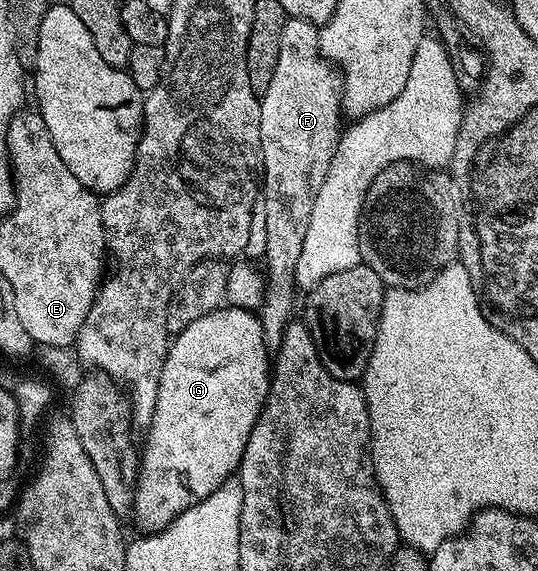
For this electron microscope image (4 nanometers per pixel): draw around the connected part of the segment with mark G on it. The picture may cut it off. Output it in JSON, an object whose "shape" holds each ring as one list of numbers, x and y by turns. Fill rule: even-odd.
{"shape":[[219,307,208,315,196,319,189,327,184,327,169,342,164,359,164,371,160,371,160,391,156,391,156,407,152,411,149,429,145,430,146,447,140,451,140,464,138,467,138,483,134,487,134,515,133,520,147,534,157,533,171,525,180,514,188,511,196,503,206,501,212,491,216,491,225,481,231,480,237,474,238,464,242,462,244,447,248,443,248,435,252,435,252,427,258,422,262,413,262,405,270,393,270,378,272,376,272,357,264,343,262,322,257,312,248,309,235,309,233,307]]}

